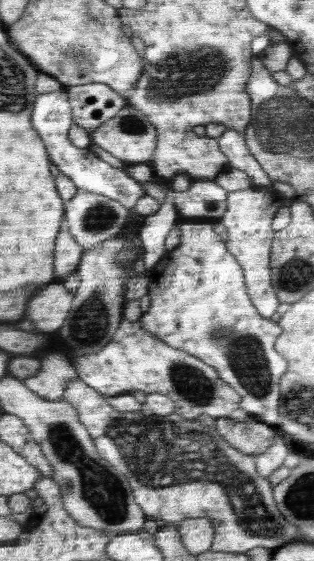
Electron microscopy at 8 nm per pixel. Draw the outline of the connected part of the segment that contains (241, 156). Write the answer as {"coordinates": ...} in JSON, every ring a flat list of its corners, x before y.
{"coordinates":[[227,128,225,133,216,140,227,159,226,166,228,168,244,171,249,178,253,179,255,187,271,187,271,178,267,177,260,167,260,163,249,151,243,134]]}

